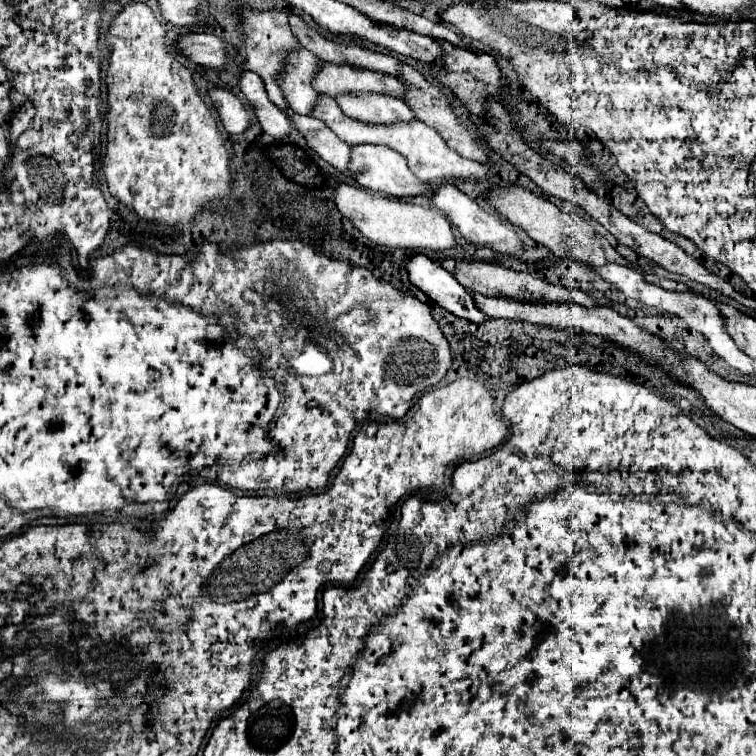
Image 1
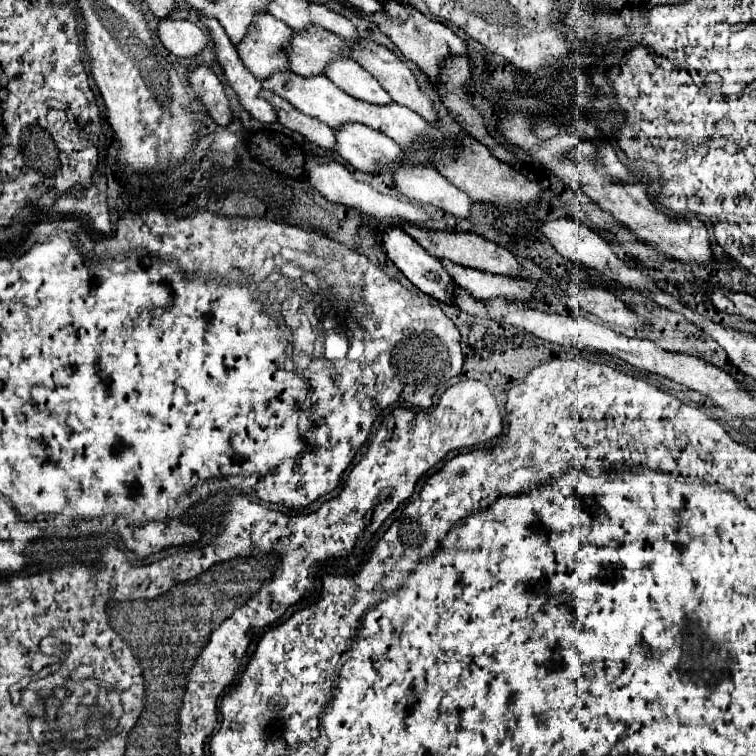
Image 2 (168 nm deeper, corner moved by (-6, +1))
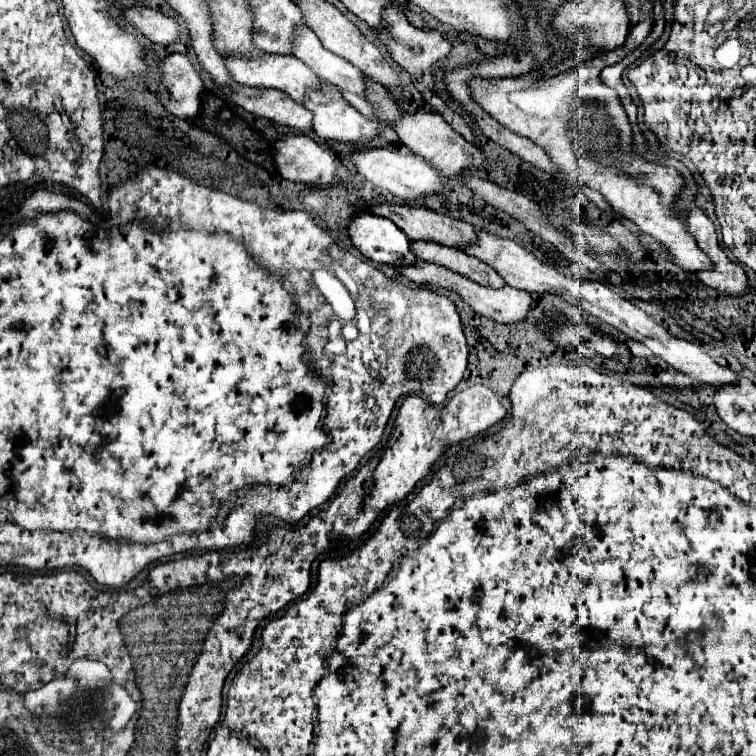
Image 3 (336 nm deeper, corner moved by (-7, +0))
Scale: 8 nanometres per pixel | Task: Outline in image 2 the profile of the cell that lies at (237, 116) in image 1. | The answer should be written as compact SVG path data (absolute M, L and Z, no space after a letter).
M199 66L189 72L189 82L191 82L191 88L195 90L195 94L201 98L209 116L219 126L231 124L231 120L233 120L231 100L225 92L225 86L221 84L221 80L217 80L217 76L209 68Z

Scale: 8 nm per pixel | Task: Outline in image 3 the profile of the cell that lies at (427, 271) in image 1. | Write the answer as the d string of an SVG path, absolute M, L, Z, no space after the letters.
M358 213L348 223L352 245L368 259L390 265L412 265L418 257L410 251L410 241L392 221L372 213Z

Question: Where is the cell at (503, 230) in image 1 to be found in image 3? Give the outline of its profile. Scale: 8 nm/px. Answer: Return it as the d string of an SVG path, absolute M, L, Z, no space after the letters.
M354 149L348 155L348 161L354 163L356 171L372 181L374 185L388 189L392 195L404 199L404 201L414 201L420 195L430 195L430 193L440 193L442 191L442 179L440 173L424 161L416 153L400 153L396 149Z

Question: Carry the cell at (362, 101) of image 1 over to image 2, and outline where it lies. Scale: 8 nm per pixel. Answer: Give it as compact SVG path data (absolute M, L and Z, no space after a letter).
M337 60L329 64L325 76L331 78L331 82L337 84L343 92L355 96L357 100L371 102L377 106L393 104L391 96L381 88L381 84L367 70L363 70L355 60Z

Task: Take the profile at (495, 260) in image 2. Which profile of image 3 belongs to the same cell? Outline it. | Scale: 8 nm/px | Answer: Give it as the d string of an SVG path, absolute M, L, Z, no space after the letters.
M378 203L376 213L390 221L394 221L408 239L424 239L424 241L436 241L448 247L462 249L464 243L472 243L476 239L476 231L470 223L452 219L448 215L442 215L434 209L426 207L412 207L412 205L390 205L390 203Z

